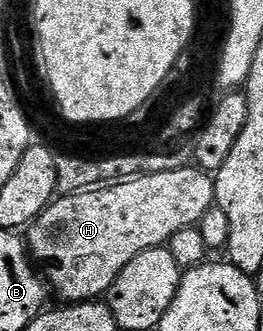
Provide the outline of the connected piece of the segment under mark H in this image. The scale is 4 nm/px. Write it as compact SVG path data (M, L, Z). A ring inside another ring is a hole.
M199 167L162 171L57 196L48 209L27 226L26 240L33 254L49 253L52 256L52 270L46 273L46 281L54 290L55 296L57 293L61 297L61 302L94 301L107 294L114 279L118 279L122 267L126 267L134 255L147 249L167 246L171 237L178 235L178 231L191 225L199 226L202 215L206 215L215 200L216 182L211 172Z

